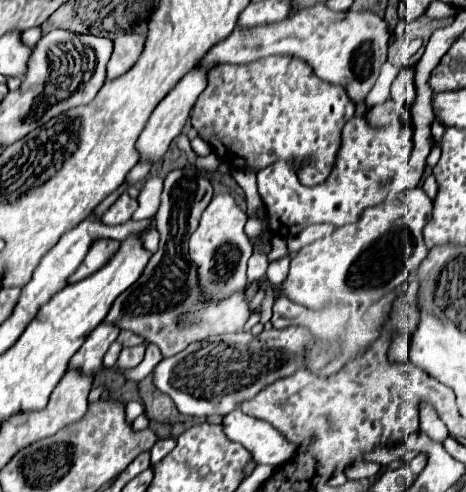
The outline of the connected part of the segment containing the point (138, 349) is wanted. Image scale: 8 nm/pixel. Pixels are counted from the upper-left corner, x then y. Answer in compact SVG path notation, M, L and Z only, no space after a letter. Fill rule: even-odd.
M133 346L133 348L123 348L121 350L121 356L117 360L117 366L121 370L129 370L129 368L135 368L145 356L145 346Z

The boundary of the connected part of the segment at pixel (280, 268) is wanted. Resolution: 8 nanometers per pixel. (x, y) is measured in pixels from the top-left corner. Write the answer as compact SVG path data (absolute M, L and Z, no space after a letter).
M289 256L269 264L269 268L267 268L267 280L269 280L271 284L275 284L275 286L277 286L277 284L285 282L287 272L289 272Z

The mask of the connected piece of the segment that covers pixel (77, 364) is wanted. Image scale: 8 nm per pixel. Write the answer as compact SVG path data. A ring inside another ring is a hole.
M99 324L85 340L85 344L79 348L79 352L73 356L69 368L81 368L83 372L97 374L103 368L103 356L111 342L115 342L119 336L119 328L113 324Z

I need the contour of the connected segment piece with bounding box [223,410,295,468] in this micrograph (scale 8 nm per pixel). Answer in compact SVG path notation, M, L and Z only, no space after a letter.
M241 410L229 412L223 420L223 428L227 438L243 444L257 464L277 468L295 456L295 446L279 430L259 418L245 416Z

